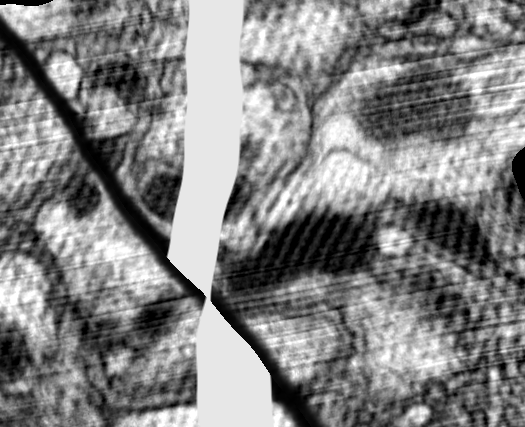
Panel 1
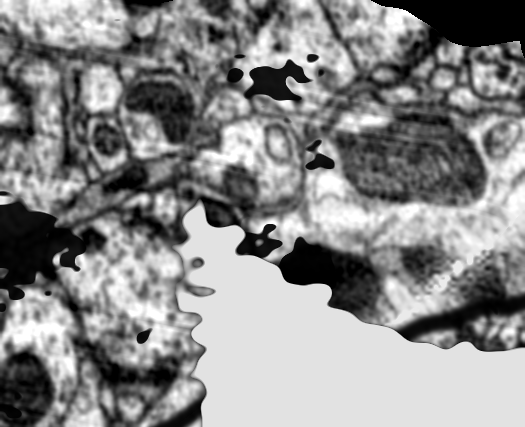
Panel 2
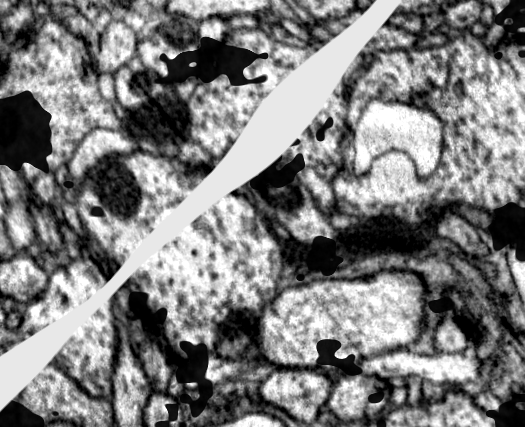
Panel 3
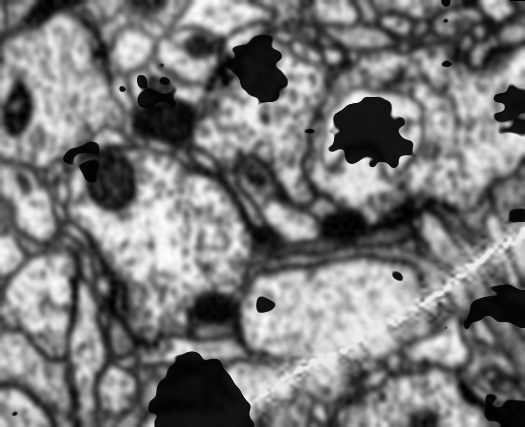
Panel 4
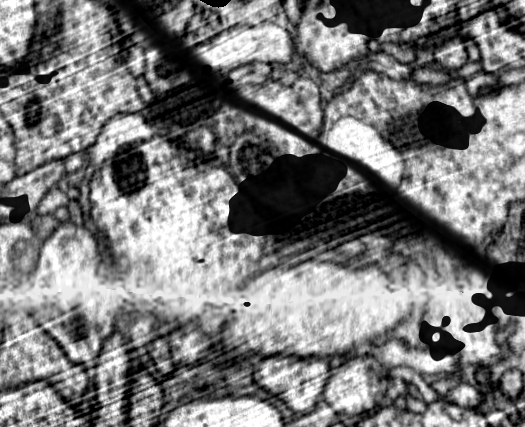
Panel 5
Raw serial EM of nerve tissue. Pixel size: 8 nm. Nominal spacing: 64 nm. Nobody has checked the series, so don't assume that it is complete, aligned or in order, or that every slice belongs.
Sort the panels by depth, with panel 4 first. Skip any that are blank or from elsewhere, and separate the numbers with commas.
4, 3, 5, 1, 2

